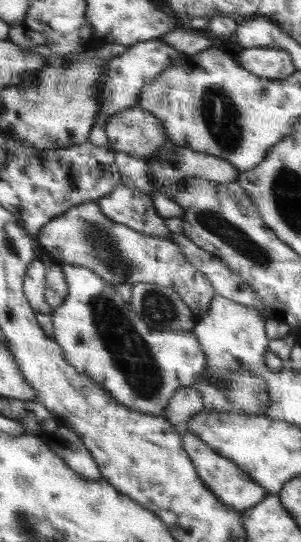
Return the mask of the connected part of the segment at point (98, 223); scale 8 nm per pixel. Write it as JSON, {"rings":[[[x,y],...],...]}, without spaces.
{"rings":[[[99,202],[74,205],[42,226],[37,237],[40,249],[54,264],[86,267],[110,285],[160,284],[172,288],[195,315],[204,315],[215,296],[210,280],[184,257],[176,243],[135,232],[134,229],[106,219]]]}

